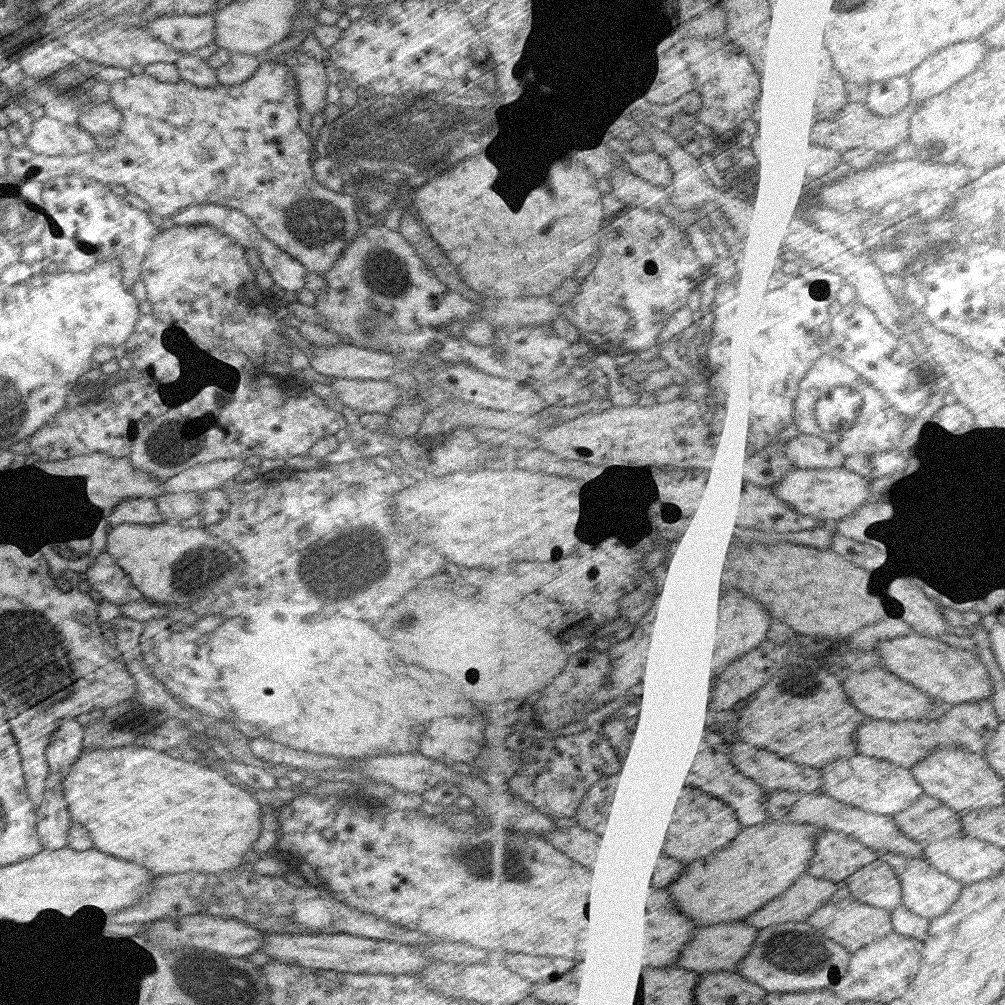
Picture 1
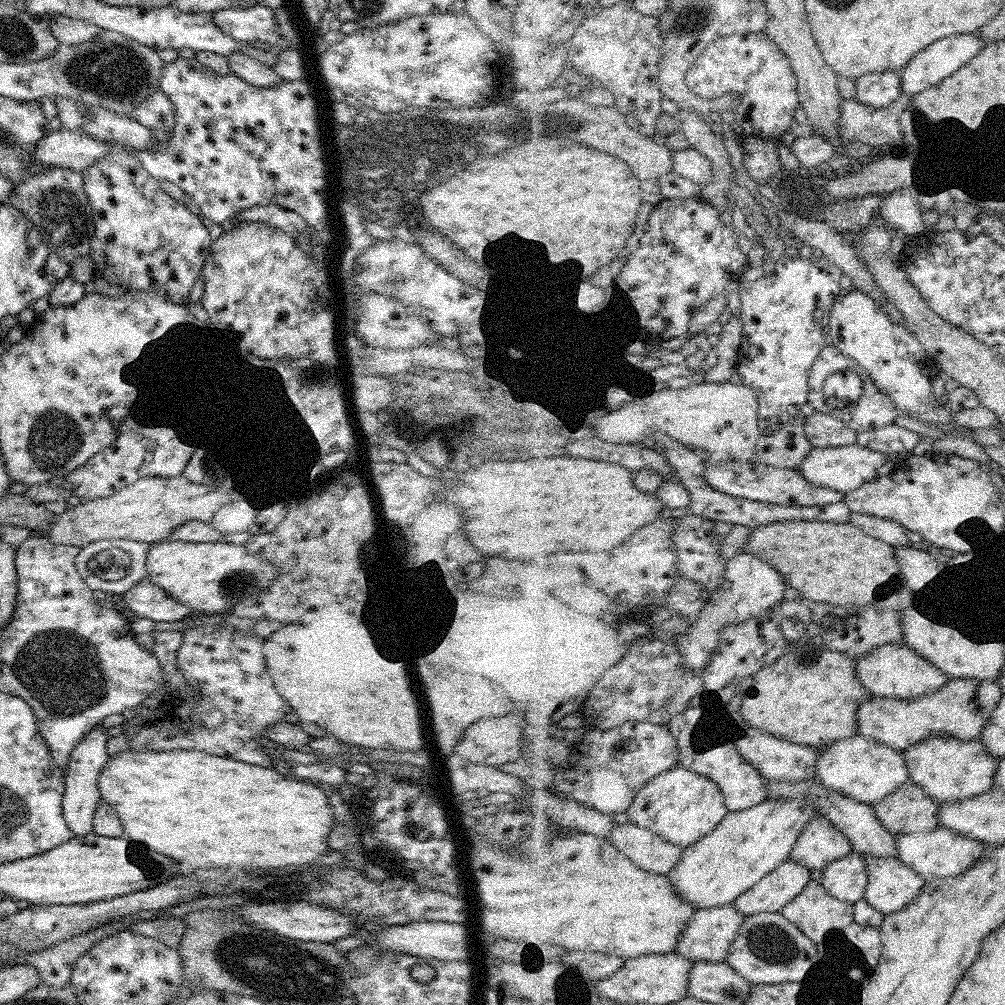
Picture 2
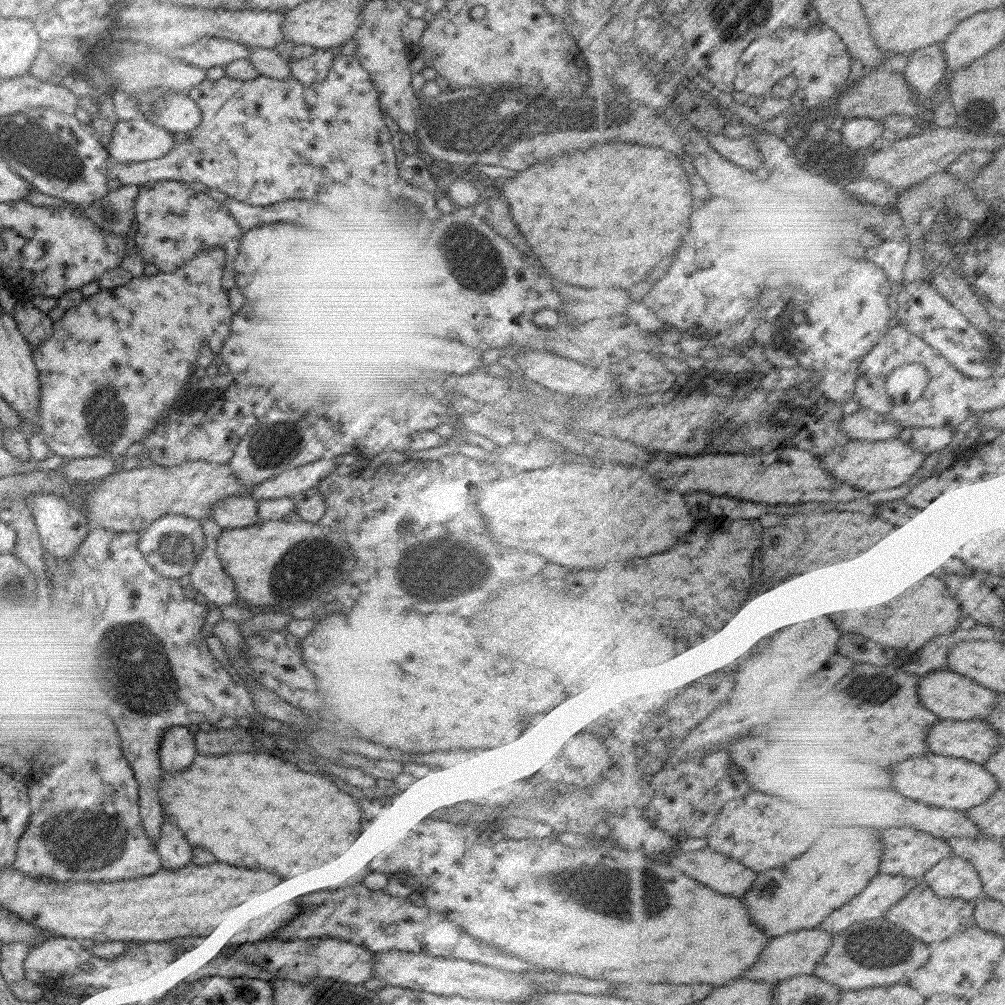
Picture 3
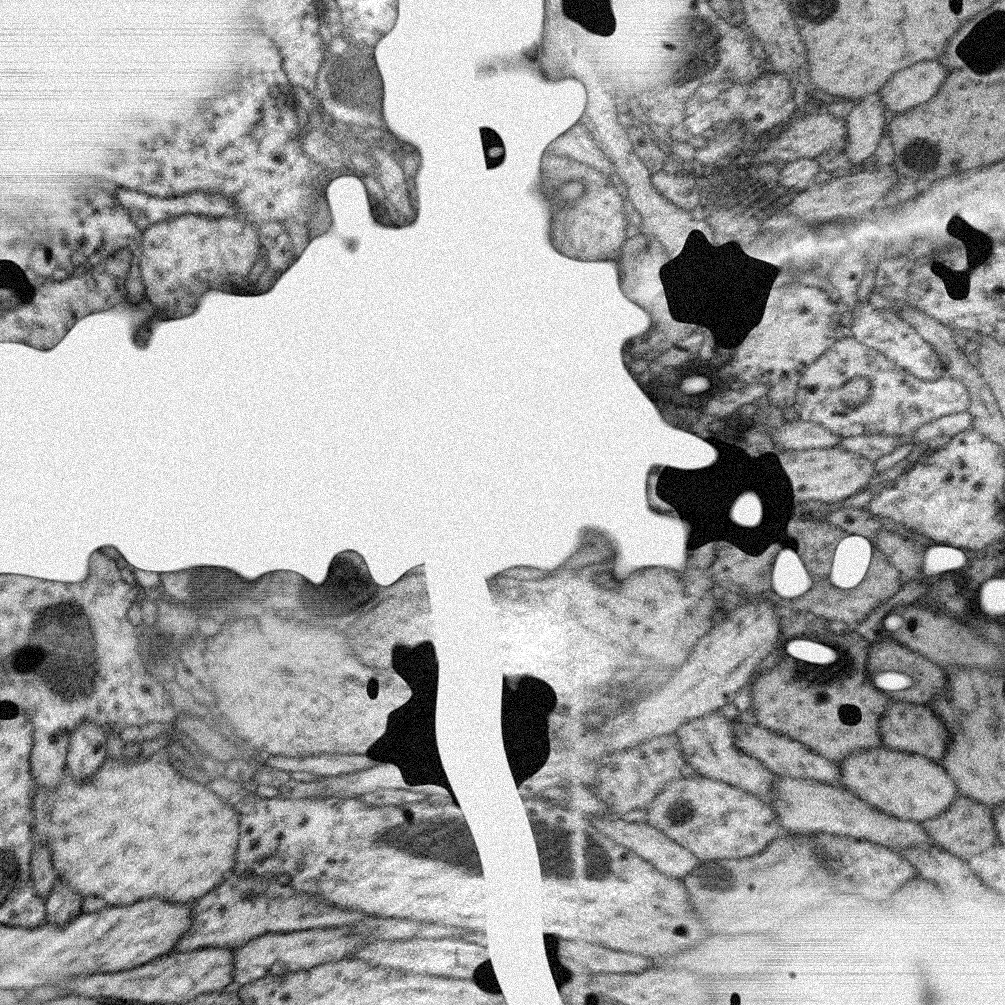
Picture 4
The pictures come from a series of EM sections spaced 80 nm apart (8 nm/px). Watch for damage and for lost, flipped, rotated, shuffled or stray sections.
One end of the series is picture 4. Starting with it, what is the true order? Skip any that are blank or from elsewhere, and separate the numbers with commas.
4, 3, 1, 2

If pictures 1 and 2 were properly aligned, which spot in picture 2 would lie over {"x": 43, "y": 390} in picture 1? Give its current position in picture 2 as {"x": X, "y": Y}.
{"x": 96, "y": 423}

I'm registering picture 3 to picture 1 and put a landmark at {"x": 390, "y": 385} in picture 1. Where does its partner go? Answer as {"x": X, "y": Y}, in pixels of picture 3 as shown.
{"x": 487, "y": 379}

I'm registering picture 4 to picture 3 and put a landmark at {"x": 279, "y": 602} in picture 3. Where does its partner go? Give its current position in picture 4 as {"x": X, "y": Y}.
{"x": 200, "y": 598}

